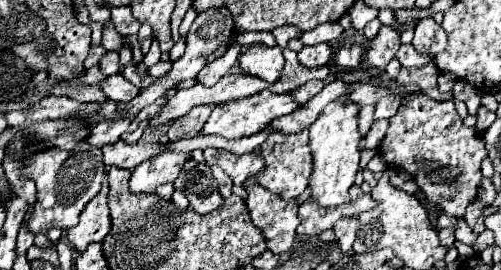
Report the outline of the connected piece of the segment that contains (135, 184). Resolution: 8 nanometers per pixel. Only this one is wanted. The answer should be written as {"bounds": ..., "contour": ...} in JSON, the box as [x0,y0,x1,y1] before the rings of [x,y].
{"bounds":[128,152,190,194],"contour":[[[166,152],[152,162],[140,164],[138,168],[132,170],[132,176],[130,176],[130,182],[128,182],[130,184],[130,194],[156,192],[158,186],[174,182],[188,158],[190,158],[190,154]]]}

